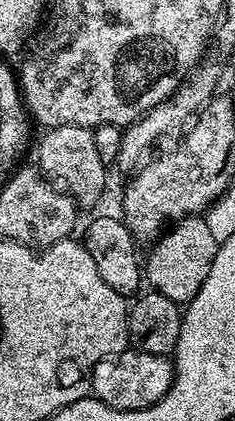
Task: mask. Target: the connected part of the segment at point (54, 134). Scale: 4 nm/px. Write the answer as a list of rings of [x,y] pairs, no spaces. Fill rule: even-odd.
[[[54,125],[43,130],[44,134],[35,142],[35,168],[46,181],[68,194],[77,206],[96,205],[104,193],[104,184],[108,177],[104,174],[106,163],[98,156],[98,147],[94,144],[92,130],[81,125]]]

